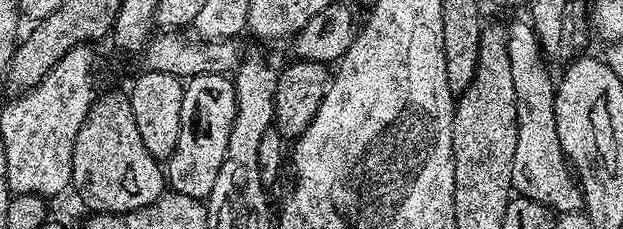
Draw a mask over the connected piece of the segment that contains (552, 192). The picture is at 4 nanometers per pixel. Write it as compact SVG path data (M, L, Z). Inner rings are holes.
M528 22L509 23L507 53L511 57L511 81L515 81L517 98L517 144L515 161L511 161L511 187L522 199L539 201L554 212L582 210L582 190L571 164L560 147L556 132L555 79L545 68L546 56L537 34Z

